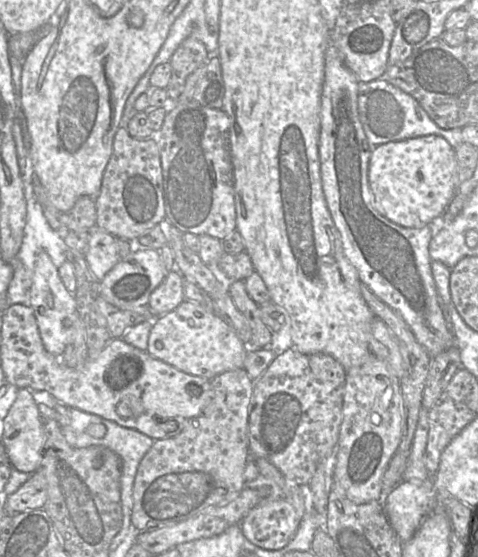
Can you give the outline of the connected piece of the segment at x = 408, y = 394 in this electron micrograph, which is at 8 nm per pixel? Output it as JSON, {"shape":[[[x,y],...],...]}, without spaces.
{"shape":[[[361,284],[360,291],[361,291],[363,299],[365,300],[366,304],[368,305],[368,307],[370,308],[370,310],[372,311],[374,316],[379,318],[380,320],[382,320],[386,324],[388,329],[391,331],[391,333],[394,335],[394,337],[396,338],[396,340],[399,344],[401,353],[402,353],[404,363],[405,363],[404,375],[401,379],[401,392],[403,395],[403,403],[404,403],[403,434],[402,434],[402,440],[400,442],[400,445],[399,445],[396,453],[393,455],[393,457],[390,460],[390,462],[391,462],[393,460],[393,458],[395,457],[395,455],[398,453],[408,453],[408,455],[409,455],[412,440],[413,440],[416,426],[418,423],[419,413],[422,408],[422,395],[423,395],[423,390],[424,390],[424,386],[425,386],[425,381],[427,379],[427,375],[428,375],[428,372],[429,372],[429,369],[431,366],[431,362],[434,357],[431,356],[427,352],[427,350],[419,344],[419,342],[416,340],[414,334],[412,333],[410,328],[406,325],[406,323],[402,320],[402,318],[394,310],[392,310],[389,306],[387,306],[384,302],[382,302],[377,296],[375,296],[375,294],[366,285]]]}

